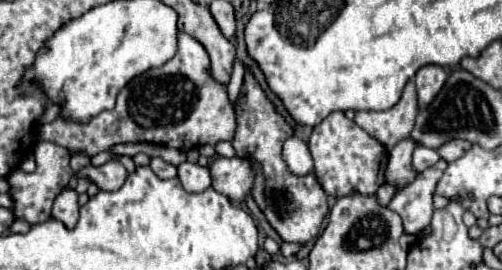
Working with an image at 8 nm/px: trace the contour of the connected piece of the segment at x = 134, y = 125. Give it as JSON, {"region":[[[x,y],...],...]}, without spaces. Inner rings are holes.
{"region":[[[180,33],[178,53],[158,69],[150,69],[134,77],[118,95],[112,111],[92,117],[88,123],[58,117],[48,125],[38,127],[38,139],[52,141],[64,149],[82,151],[92,157],[106,151],[114,143],[154,143],[188,151],[200,145],[232,141],[236,129],[234,105],[226,87],[210,73],[210,59],[202,43]]]}

